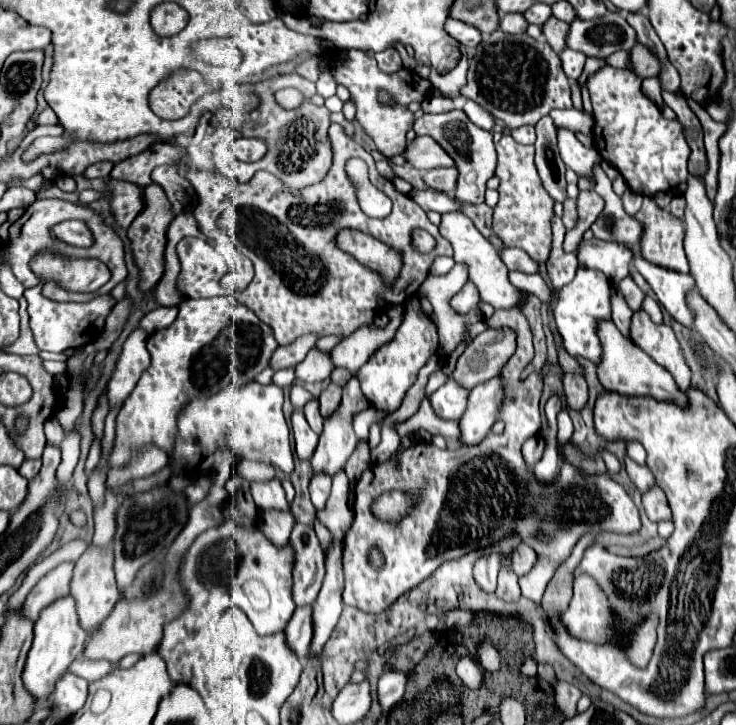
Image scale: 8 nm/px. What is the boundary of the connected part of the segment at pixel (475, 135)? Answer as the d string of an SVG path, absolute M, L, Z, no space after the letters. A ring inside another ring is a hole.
M457 108L449 110L449 112L441 112L441 114L423 114L415 122L413 130L417 136L429 134L431 138L435 138L455 160L455 166L459 170L459 184L455 190L457 200L469 202L469 204L483 204L485 202L485 184L493 176L495 164L497 164L493 134L481 130L479 126L473 126L473 122L469 122L467 114Z

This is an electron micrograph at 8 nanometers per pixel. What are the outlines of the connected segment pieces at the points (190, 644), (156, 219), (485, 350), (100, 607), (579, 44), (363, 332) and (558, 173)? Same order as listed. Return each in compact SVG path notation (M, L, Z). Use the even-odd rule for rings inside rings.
M225 522L225 526L211 528L201 534L187 550L179 572L189 594L189 608L177 620L165 626L165 636L157 650L165 652L161 656L167 662L171 680L177 685L193 688L203 700L203 696L223 686L223 682L231 678L233 652L229 646L235 634L233 624L225 624L225 616L231 608L239 608L249 622L253 617L251 626L261 636L283 632L295 610L289 592L291 568L293 550L289 550L289 546L281 550L275 548L257 530L243 530L235 522Z
M149 184L145 188L145 208L137 214L137 218L131 222L129 226L129 238L133 242L133 254L135 254L135 262L141 270L141 288L149 290L151 286L155 286L161 276L163 276L163 258L165 258L165 246L167 246L167 228L171 224L171 220L175 218L169 200L165 198L165 192L161 190L161 186Z
M509 328L485 330L471 340L465 352L457 360L453 378L465 386L473 388L501 374L501 366L509 362L513 350L517 348L517 338Z
M95 546L87 548L87 552L75 562L73 570L73 582L71 582L71 592L77 604L77 614L81 628L89 634L101 626L101 622L113 612L117 600L119 600L119 590L115 584L115 574L113 574L113 550L99 550Z
M607 12L597 20L573 20L567 46L587 56L605 58L617 50L631 50L637 44L633 28L619 12Z
M393 306L393 312L387 310L387 314L389 314L389 324L385 328L379 328L375 324L365 324L351 336L347 336L339 346L335 346L331 350L335 366L347 368L353 374L381 348L381 344L387 344L395 336L401 324L403 306Z
M545 116L535 124L535 130L537 130L535 166L537 166L539 178L541 178L547 194L555 202L565 202L567 200L565 164L561 162L561 156L559 156L559 150L557 150L555 124L549 116Z

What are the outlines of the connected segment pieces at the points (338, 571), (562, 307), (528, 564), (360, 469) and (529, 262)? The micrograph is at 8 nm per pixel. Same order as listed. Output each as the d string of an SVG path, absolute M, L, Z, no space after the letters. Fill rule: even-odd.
M341 542L333 544L333 550L329 550L325 558L327 574L323 580L323 588L313 604L313 642L309 650L309 658L317 658L321 654L325 642L329 640L331 632L335 630L335 624L339 620L343 602L341 602L341 590L343 590L343 566L341 566Z
M579 268L577 276L565 284L557 292L557 302L555 302L555 322L557 328L563 336L567 352L577 358L585 358L597 366L601 362L601 342L597 336L597 322L611 320L611 282L601 274L599 270L589 270L589 268Z
M521 546L513 552L513 568L517 574L527 574L533 566L535 566L535 560L537 560L537 554L531 554L527 552L529 546L523 546L523 552L521 552Z
M361 446L355 448L355 452L351 454L351 458L345 464L345 474L349 478L349 484L355 486L357 478L361 478L361 474L371 466L371 458L369 458L369 446Z
M505 248L499 252L499 256L509 270L519 270L519 272L527 272L527 274L539 272L539 262L533 262L533 258L529 258L529 254L525 254L525 250Z

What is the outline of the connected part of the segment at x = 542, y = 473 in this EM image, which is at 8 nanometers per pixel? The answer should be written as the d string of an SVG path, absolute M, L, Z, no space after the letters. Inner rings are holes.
M545 448L543 458L533 466L533 472L539 480L551 482L557 476L557 466L559 466L559 454L557 448Z

